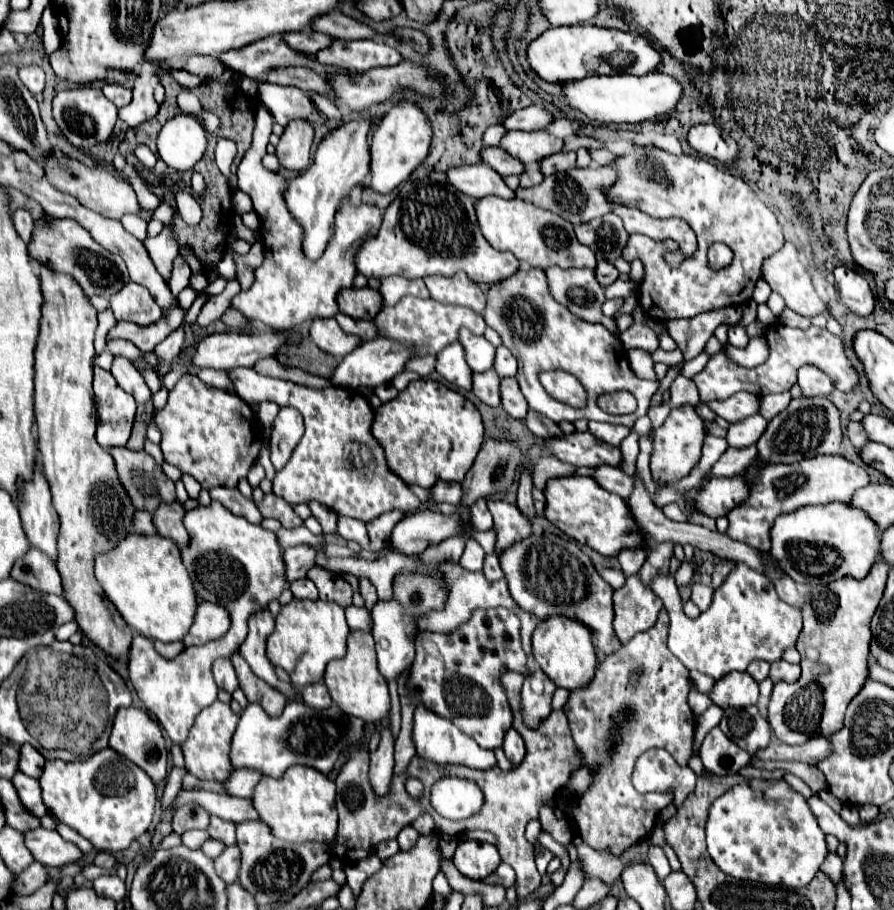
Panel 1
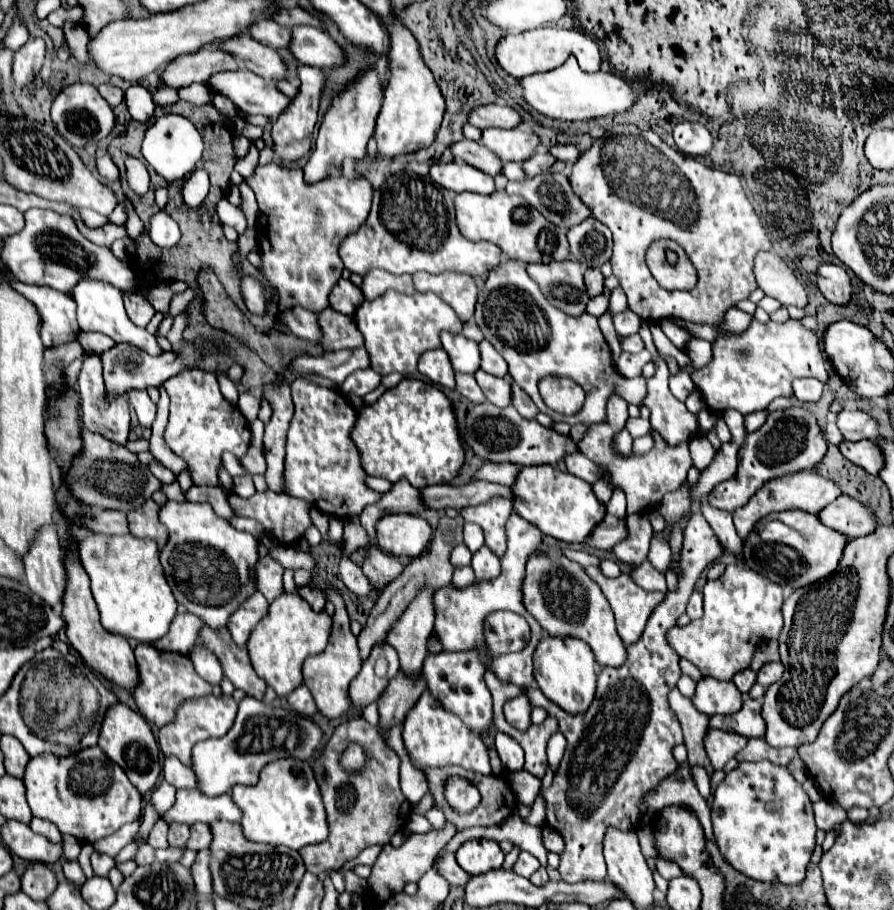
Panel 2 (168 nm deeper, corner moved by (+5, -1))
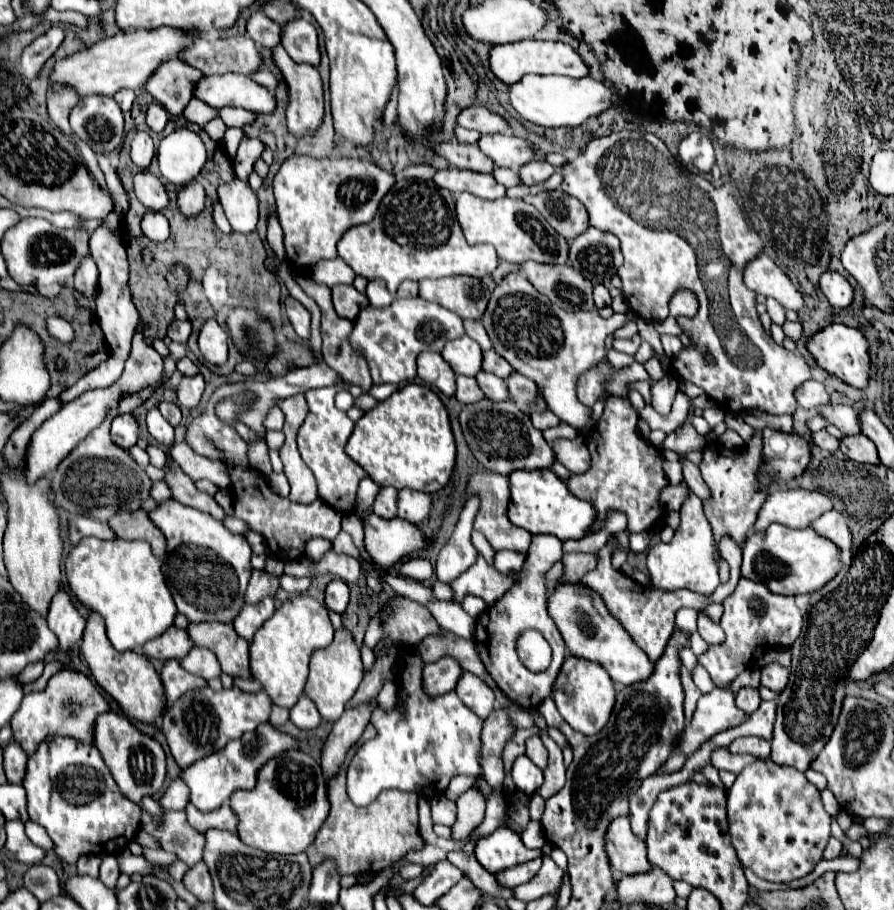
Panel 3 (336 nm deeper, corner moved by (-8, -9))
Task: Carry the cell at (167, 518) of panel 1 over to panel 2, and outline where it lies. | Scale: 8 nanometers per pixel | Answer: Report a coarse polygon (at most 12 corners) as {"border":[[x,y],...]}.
{"border":[[143,502],[127,512],[129,532],[151,538],[163,548],[167,530],[161,526],[159,504]]}

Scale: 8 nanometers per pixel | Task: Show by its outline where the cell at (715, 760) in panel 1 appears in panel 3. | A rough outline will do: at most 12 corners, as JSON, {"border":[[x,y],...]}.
{"border":[[736,738],[732,754],[770,756],[770,742],[762,738]]}

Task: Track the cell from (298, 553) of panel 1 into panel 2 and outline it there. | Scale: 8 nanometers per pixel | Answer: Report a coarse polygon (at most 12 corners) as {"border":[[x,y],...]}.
{"border":[[271,556],[257,560],[257,590],[273,602],[283,594],[283,566]]}

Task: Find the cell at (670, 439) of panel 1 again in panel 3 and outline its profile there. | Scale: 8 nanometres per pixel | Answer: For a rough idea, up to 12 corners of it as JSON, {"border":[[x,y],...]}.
{"border":[[610,396],[588,436],[592,466],[566,484],[646,532],[670,486],[660,452],[636,432],[628,398]]}

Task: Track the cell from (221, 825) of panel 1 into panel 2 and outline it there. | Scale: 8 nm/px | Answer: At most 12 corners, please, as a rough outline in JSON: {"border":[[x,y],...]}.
{"border":[[193,824],[185,848],[203,850],[211,844],[209,826]]}

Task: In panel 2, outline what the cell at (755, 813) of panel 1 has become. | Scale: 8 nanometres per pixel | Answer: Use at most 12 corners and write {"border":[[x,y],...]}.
{"border":[[739,762],[717,786],[717,846],[735,870],[799,884],[809,796],[785,766]]}

